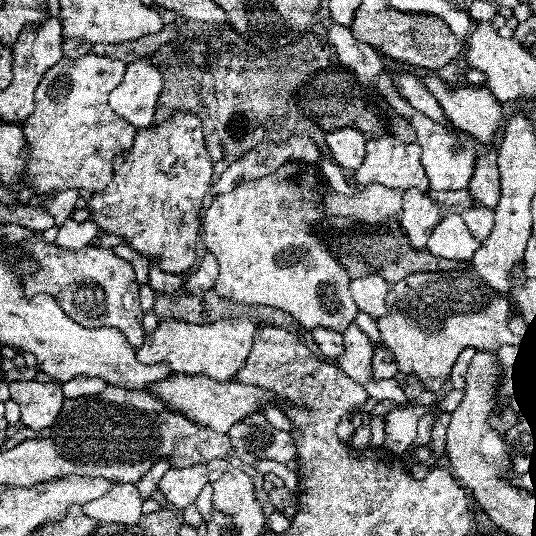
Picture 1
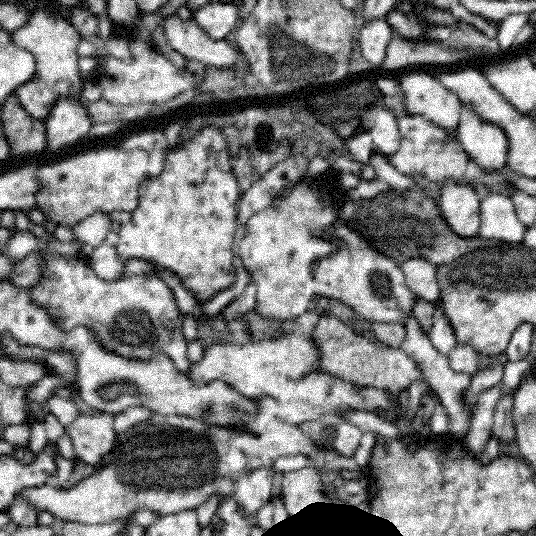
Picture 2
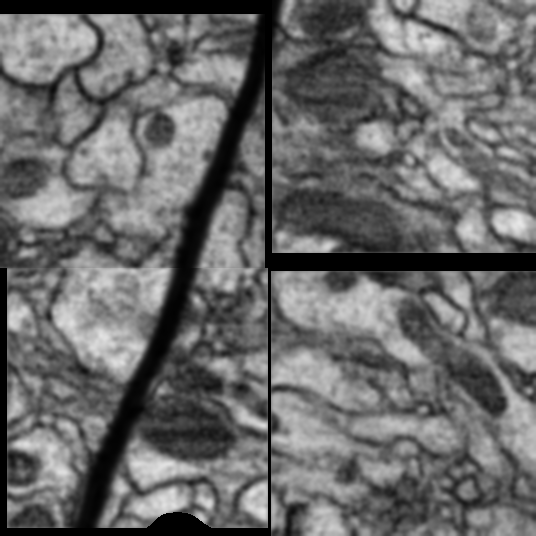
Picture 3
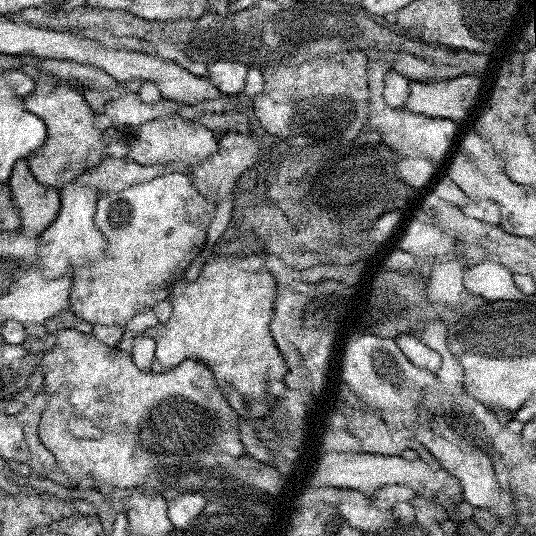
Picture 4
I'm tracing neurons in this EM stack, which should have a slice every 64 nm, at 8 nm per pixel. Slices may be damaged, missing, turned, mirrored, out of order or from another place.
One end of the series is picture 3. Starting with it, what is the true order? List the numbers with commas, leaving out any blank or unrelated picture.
3, 4, 2, 1

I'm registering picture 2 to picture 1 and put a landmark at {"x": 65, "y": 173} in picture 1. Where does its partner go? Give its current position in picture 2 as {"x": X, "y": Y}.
{"x": 95, "y": 193}

